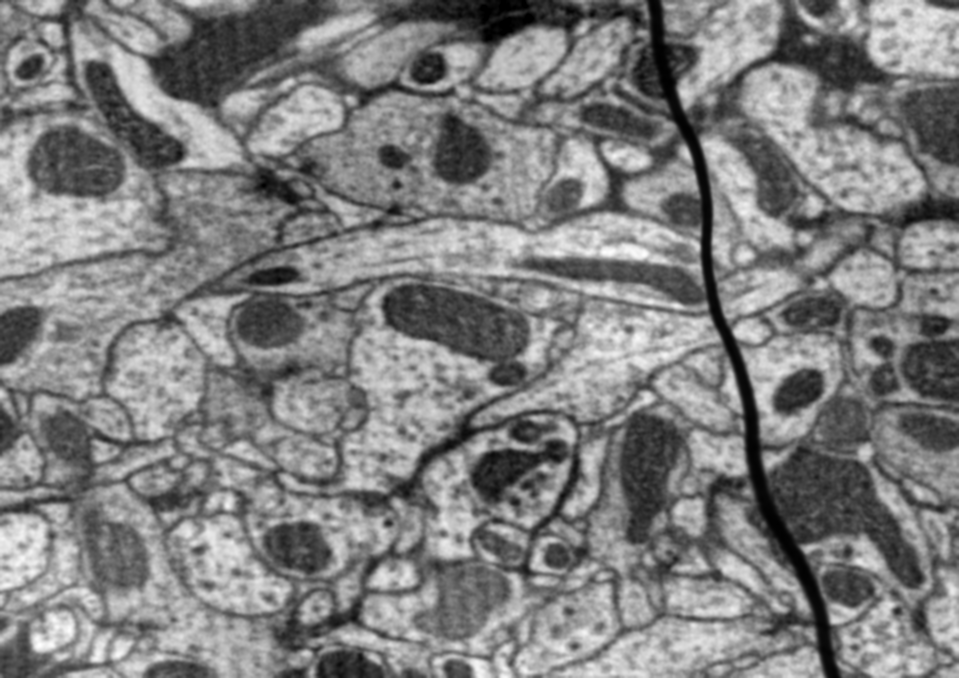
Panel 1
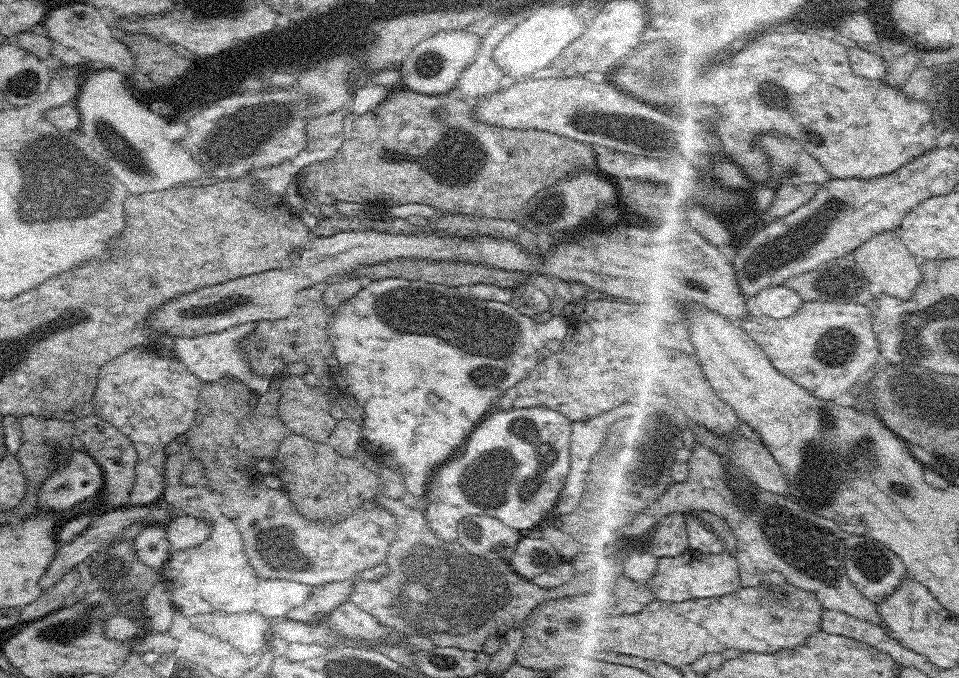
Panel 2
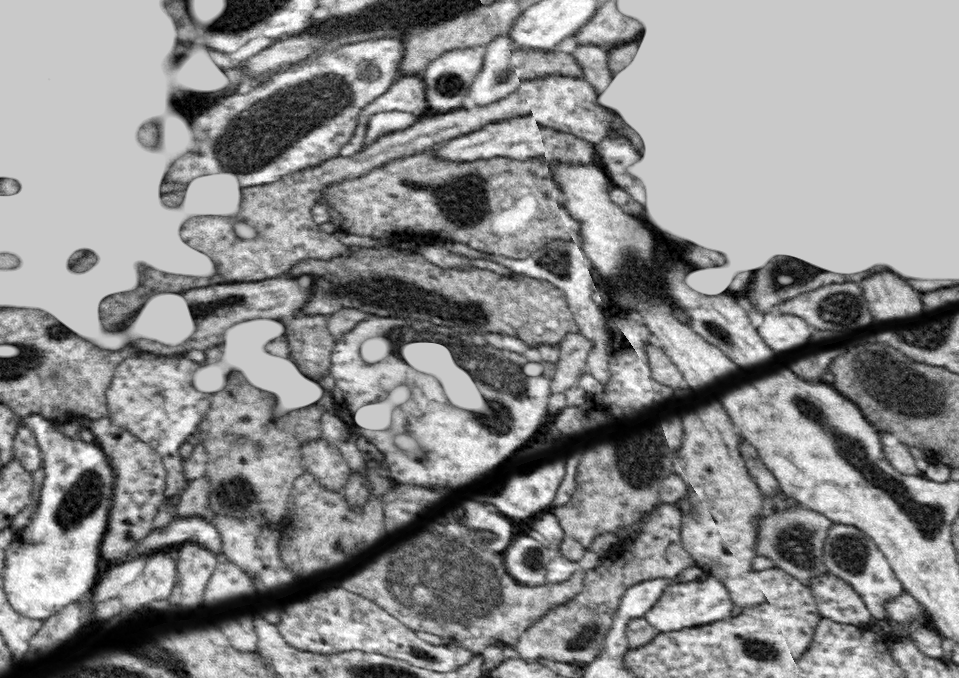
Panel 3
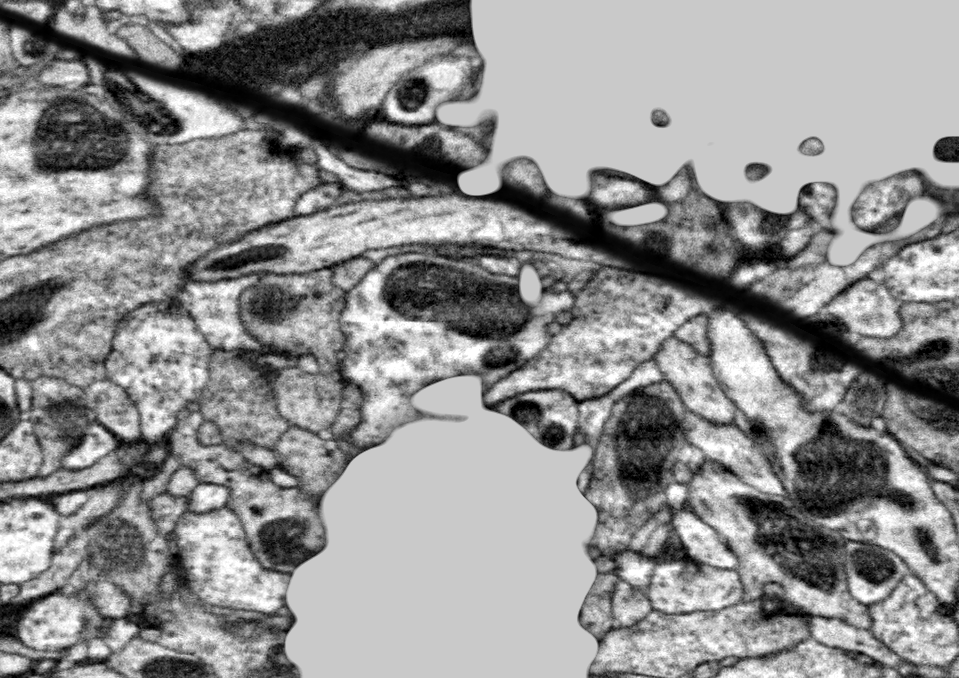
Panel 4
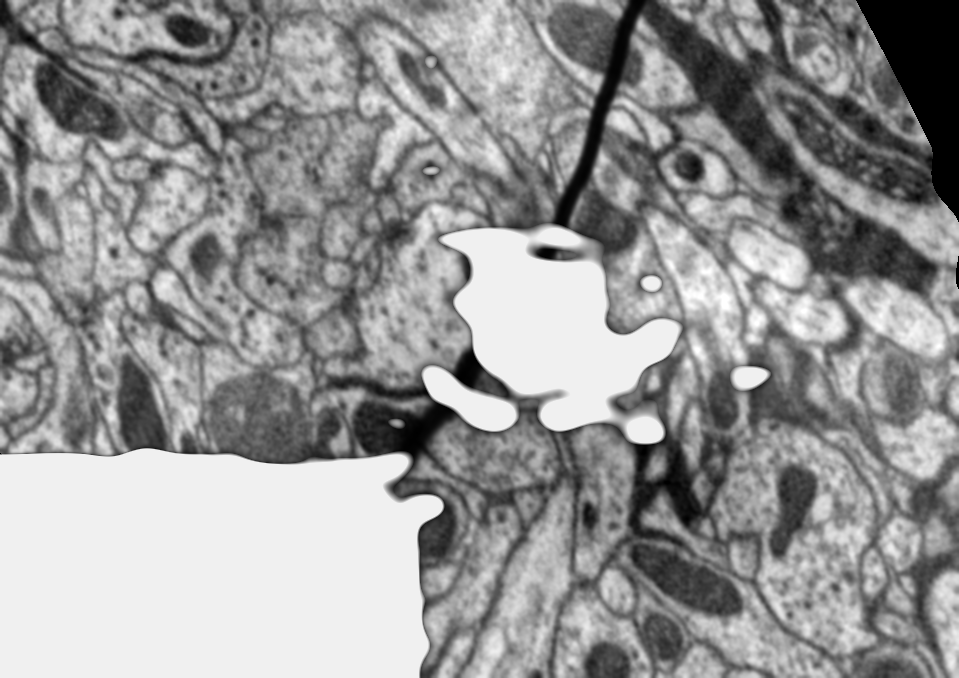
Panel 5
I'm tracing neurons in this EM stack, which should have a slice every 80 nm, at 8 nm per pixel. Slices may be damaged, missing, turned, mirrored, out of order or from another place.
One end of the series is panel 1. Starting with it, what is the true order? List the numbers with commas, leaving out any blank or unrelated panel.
1, 4, 2, 5, 3

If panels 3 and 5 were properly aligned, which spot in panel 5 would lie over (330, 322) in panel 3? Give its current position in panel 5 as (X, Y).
(462, 183)

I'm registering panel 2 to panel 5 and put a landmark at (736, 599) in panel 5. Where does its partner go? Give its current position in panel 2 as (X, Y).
(840, 199)

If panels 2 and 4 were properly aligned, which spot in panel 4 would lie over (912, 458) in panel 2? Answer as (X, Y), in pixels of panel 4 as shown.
(914, 465)

